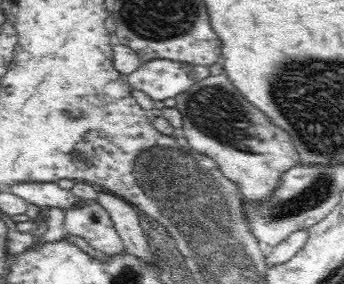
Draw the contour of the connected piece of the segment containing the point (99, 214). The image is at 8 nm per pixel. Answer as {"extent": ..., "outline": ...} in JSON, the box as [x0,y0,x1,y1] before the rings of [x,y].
{"extent":[64,203,125,258],"outline":[[[84,203],[81,207],[72,207],[64,211],[64,234],[67,232],[72,236],[84,238],[90,247],[102,252],[107,258],[125,253],[124,244],[114,228],[110,215],[98,203]]]}

